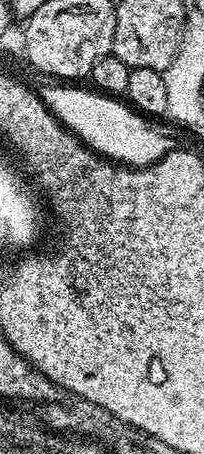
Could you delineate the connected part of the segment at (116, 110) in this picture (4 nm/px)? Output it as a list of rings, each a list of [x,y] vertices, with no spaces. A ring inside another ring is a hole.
[[[75,84],[53,85],[57,86],[40,88],[42,102],[63,126],[108,161],[132,168],[151,166],[169,151],[178,149],[179,142],[165,136],[158,127],[151,125],[147,132],[148,119],[124,101],[89,88],[77,88]]]

